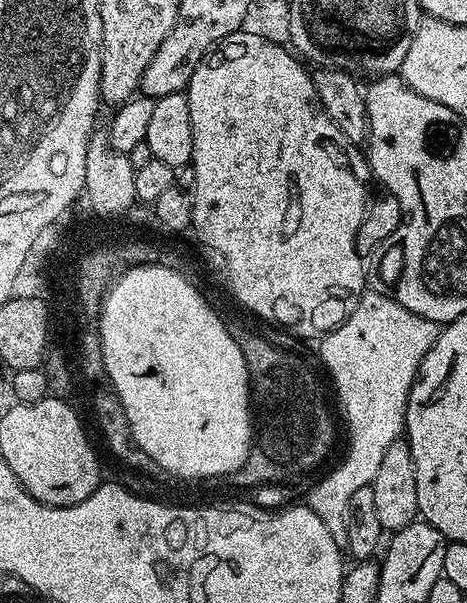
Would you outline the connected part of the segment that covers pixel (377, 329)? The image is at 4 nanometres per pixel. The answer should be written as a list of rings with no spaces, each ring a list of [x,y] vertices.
[[[369,290],[362,295],[351,315],[337,328],[320,337],[321,360],[333,379],[333,388],[337,391],[337,400],[341,403],[341,412],[349,423],[349,449],[341,460],[341,465],[334,472],[329,472],[309,492],[307,507],[323,518],[323,526],[331,530],[331,538],[342,550],[347,549],[349,533],[349,503],[351,494],[360,488],[372,485],[375,474],[379,470],[379,462],[383,462],[383,454],[387,446],[398,443],[405,431],[405,411],[409,401],[409,391],[415,382],[417,372],[421,368],[427,350],[437,341],[439,326],[433,320],[423,318],[419,314],[411,314],[392,295],[381,290]]]

